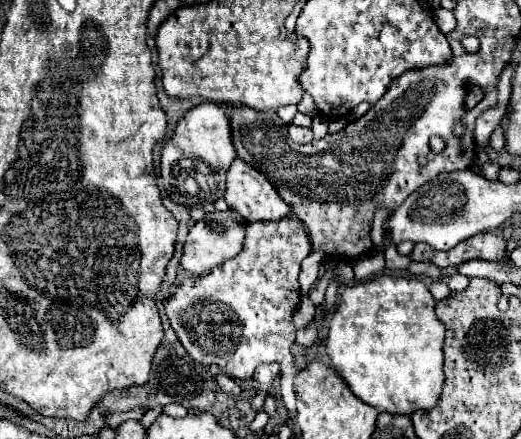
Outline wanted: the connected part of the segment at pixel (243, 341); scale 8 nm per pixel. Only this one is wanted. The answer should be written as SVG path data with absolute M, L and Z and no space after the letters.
M297 217L249 223L243 251L235 259L211 269L207 275L185 279L179 285L179 291L173 297L169 297L169 301L165 303L165 313L169 317L171 327L175 329L179 341L183 343L183 347L195 361L205 363L205 365L219 365L235 381L251 379L257 365L277 361L281 365L283 405L289 411L296 411L293 381L299 373L299 369L295 367L293 357L289 353L289 347L295 341L295 325L293 325L291 317L301 299L299 297L301 289L297 283L299 267L301 267L301 261L309 253L311 253L309 237L307 237L303 223Z

